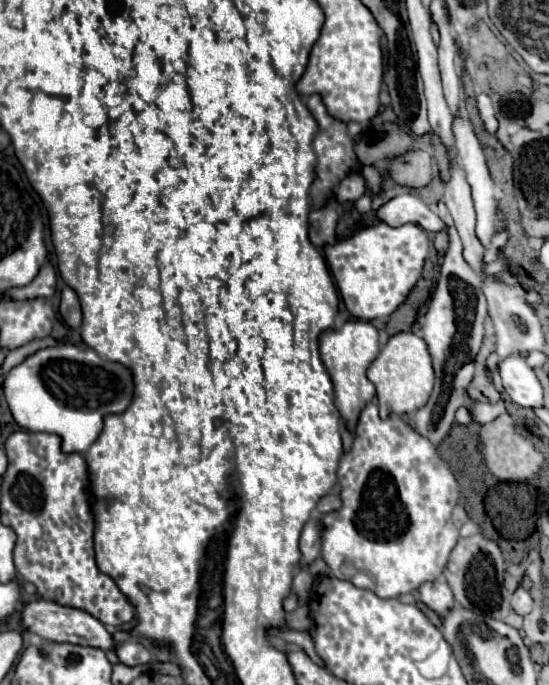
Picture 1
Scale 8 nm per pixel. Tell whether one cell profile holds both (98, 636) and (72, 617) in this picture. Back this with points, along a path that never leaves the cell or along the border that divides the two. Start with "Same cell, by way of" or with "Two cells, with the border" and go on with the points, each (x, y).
Same cell, by way of (93, 626)

